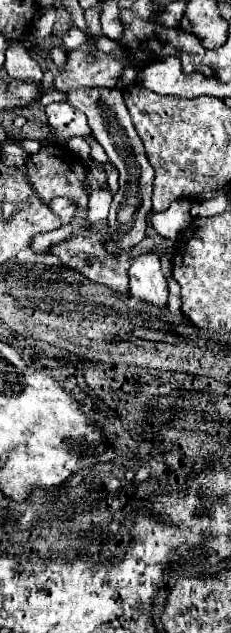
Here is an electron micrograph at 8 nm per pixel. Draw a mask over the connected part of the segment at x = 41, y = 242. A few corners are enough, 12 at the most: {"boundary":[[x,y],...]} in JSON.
{"boundary":[[68,225],[38,233],[30,241],[34,253],[46,253],[68,239]]}

